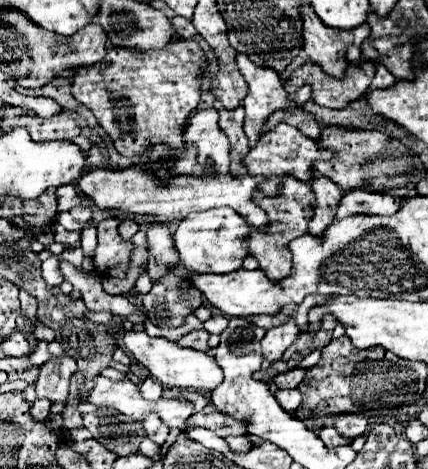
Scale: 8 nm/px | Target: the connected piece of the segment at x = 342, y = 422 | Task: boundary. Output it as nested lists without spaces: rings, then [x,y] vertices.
[[[334,415],[334,427],[336,431],[346,439],[356,439],[368,431],[368,419],[364,415]]]

